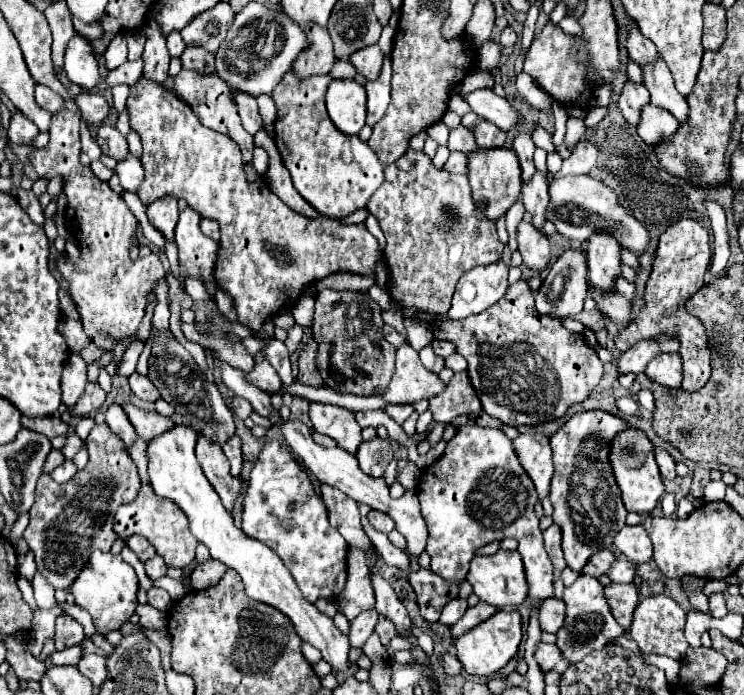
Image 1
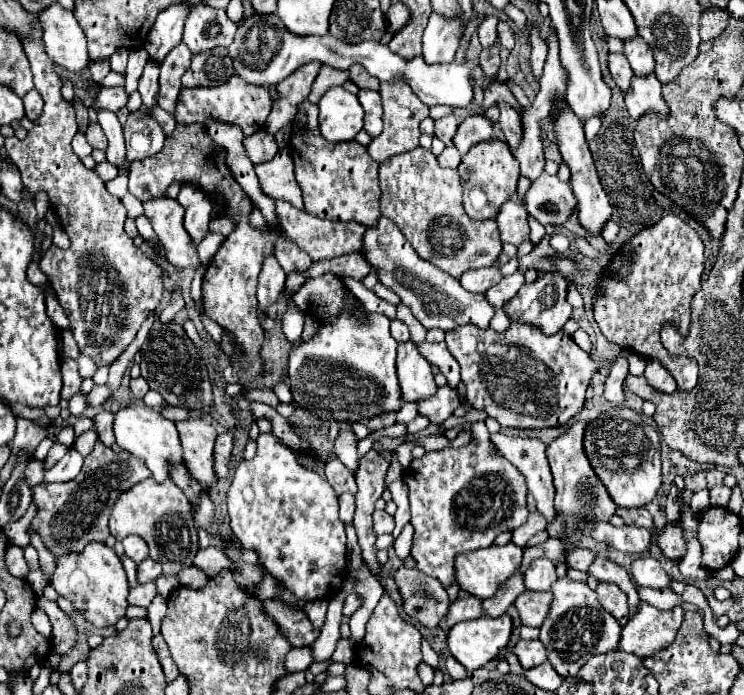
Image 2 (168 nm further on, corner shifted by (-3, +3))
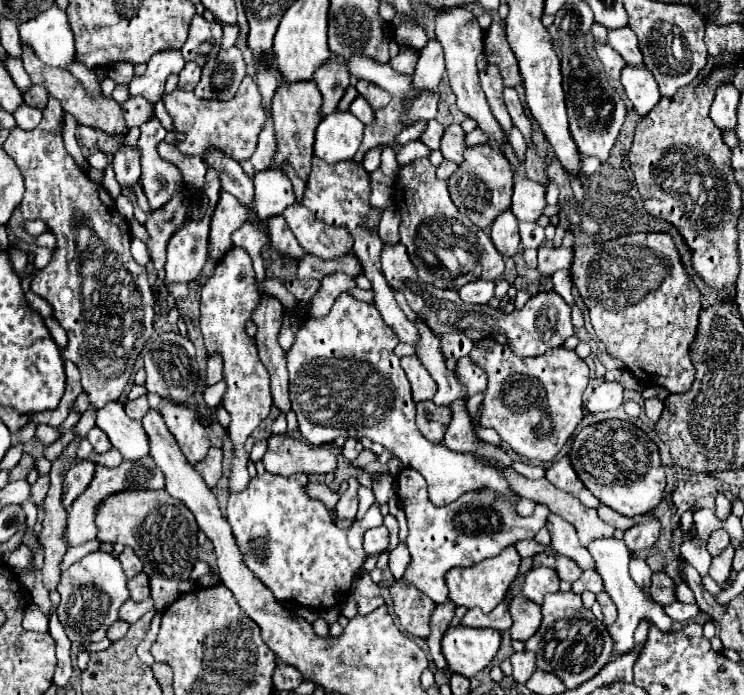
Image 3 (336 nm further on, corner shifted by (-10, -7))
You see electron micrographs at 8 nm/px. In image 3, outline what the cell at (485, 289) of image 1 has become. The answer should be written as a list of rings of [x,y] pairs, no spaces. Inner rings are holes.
[[[478,278],[474,282],[464,284],[458,290],[458,296],[462,302],[468,302],[468,304],[488,304],[490,298],[494,296],[494,282],[486,282]]]

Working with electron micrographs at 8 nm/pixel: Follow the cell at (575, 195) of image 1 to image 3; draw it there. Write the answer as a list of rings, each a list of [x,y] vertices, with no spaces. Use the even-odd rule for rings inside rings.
[[[516,174],[510,212],[518,218],[518,222],[536,222],[542,216],[544,206],[544,186]]]

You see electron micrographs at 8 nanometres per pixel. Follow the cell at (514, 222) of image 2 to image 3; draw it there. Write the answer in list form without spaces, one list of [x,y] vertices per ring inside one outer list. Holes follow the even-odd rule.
[[[502,212],[490,226],[490,240],[504,256],[514,256],[518,250],[518,220],[512,212]]]

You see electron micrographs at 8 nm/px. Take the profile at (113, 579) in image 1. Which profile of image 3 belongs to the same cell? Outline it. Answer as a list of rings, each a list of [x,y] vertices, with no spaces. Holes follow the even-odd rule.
[[[92,552],[82,560],[74,562],[66,572],[62,572],[58,592],[58,620],[64,626],[70,642],[82,646],[102,640],[106,636],[106,628],[118,620],[118,608],[130,598],[120,562],[108,552]]]

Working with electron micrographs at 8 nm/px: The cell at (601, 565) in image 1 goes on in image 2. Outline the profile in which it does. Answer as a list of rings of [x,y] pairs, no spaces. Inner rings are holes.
[[[581,548],[581,550],[575,550],[573,554],[569,554],[569,558],[567,558],[567,564],[569,564],[571,568],[575,568],[575,570],[587,572],[587,570],[589,570],[589,566],[593,564],[595,556],[597,556],[597,554],[595,554],[593,550]]]

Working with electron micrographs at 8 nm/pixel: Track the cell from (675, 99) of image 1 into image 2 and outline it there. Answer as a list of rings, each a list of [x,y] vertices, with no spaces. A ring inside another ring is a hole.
[[[639,36],[625,42],[625,56],[633,68],[633,72],[641,78],[655,74],[655,56],[653,50],[649,48],[649,44],[645,40],[641,40]]]

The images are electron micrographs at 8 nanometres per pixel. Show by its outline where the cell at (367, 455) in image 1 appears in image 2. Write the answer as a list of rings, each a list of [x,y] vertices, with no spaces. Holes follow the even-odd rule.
[[[369,450],[361,460],[359,460],[359,468],[355,472],[357,478],[357,486],[359,492],[355,494],[357,498],[357,510],[355,510],[355,520],[353,526],[357,530],[359,536],[359,546],[361,546],[361,554],[363,554],[363,562],[365,566],[373,572],[373,576],[377,576],[379,580],[381,576],[381,564],[377,560],[377,548],[375,548],[375,532],[373,532],[373,520],[371,514],[375,510],[375,502],[377,498],[383,494],[385,490],[385,472],[389,468],[389,462],[385,460],[383,452],[379,450]]]

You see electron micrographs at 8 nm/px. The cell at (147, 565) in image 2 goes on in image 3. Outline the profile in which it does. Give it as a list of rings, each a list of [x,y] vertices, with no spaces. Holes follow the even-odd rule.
[[[140,572],[138,576],[128,580],[128,590],[130,590],[130,598],[134,602],[146,600],[150,596],[150,588],[148,588],[148,576],[144,576],[144,572]]]

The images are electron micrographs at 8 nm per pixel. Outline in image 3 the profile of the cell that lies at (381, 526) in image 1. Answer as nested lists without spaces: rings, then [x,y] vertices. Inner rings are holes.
[[[386,526],[370,528],[370,530],[366,530],[366,534],[364,534],[364,552],[366,552],[368,556],[380,554],[382,550],[388,548],[388,542],[390,542],[390,536],[388,536]]]

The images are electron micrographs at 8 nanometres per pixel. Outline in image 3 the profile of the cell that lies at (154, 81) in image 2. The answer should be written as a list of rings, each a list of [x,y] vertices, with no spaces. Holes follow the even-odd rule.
[[[152,118],[148,124],[142,124],[140,130],[142,130],[138,140],[142,166],[140,184],[148,198],[150,210],[156,210],[162,208],[172,198],[176,186],[182,182],[182,174],[174,164],[158,156],[156,146],[166,138],[166,130],[158,122],[158,118]]]

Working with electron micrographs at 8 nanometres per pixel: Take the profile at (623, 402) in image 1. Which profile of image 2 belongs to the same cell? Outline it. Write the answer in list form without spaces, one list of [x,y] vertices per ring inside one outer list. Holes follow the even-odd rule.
[[[623,350],[621,354],[619,354],[619,358],[615,360],[615,364],[611,366],[611,372],[609,372],[609,376],[607,376],[607,380],[605,380],[605,392],[603,392],[603,396],[609,400],[609,402],[613,402],[613,404],[623,404],[625,402],[625,394],[623,394],[623,382],[625,382],[625,376],[629,374],[629,356],[631,356],[633,352],[631,350]]]

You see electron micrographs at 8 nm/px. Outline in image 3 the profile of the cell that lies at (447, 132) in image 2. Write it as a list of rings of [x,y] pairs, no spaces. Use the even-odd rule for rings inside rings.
[[[428,120],[426,128],[420,136],[420,140],[430,148],[430,150],[438,150],[440,148],[440,136],[444,134],[444,126],[438,124],[436,120]]]

